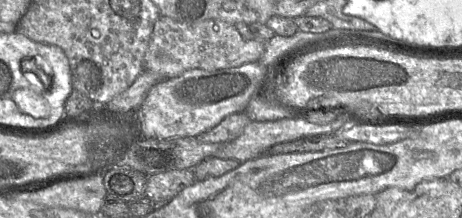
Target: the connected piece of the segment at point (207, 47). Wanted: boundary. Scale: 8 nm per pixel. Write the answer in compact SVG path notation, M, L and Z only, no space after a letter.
M160 16L154 24L145 53L144 70L157 74L161 79L169 79L191 69L213 71L257 62L264 50L264 41L246 40L234 25L221 20L209 19L199 24L186 24Z

